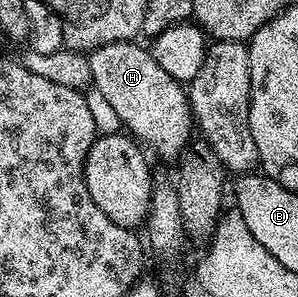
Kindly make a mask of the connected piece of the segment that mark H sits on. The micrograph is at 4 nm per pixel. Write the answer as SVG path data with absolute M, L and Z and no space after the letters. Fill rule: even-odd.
M133 40L102 45L90 51L88 58L94 91L110 103L128 133L159 157L176 161L186 151L191 128L193 130L189 97L182 83L155 62L150 49L137 45Z

